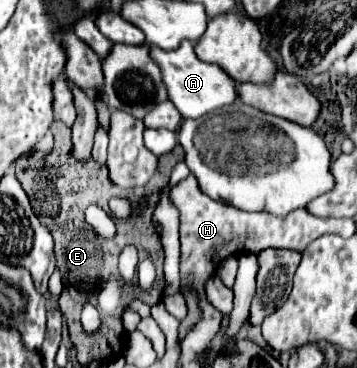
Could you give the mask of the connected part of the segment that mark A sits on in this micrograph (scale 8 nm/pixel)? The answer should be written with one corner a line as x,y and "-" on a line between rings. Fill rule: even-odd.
181,42
181,46
171,52
151,46
151,54
153,54
153,60
159,62
163,70
163,80
169,90
169,98
177,106
177,110
181,110
183,118
199,118
207,112
233,104
239,98
237,82
221,66
199,60
191,42

